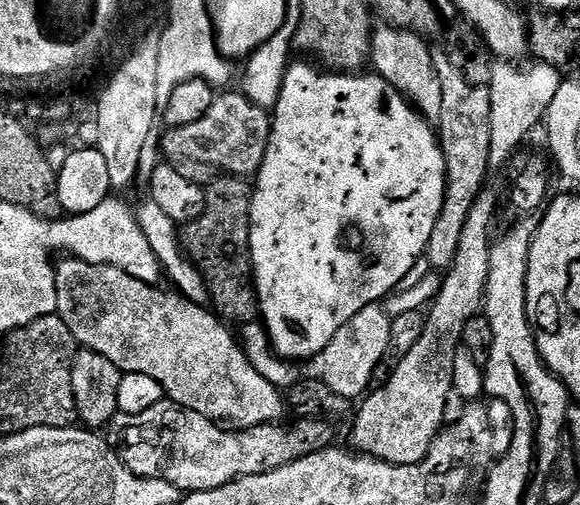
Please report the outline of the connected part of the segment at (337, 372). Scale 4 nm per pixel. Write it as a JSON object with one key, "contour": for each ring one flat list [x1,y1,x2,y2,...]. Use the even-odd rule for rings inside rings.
{"contour":[[379,304,367,305,350,323,343,325,318,358,318,373,326,387,349,399,363,398,373,384,372,372,379,367,380,360,388,357,391,326,392,318]]}

